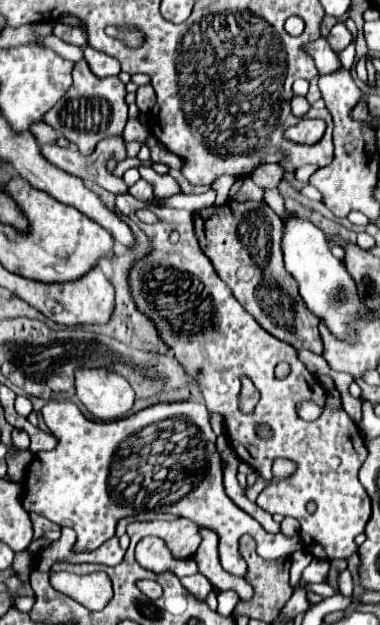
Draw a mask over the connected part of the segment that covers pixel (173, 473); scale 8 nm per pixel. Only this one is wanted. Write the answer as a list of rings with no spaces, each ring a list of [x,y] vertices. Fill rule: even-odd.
[[[196,399],[156,403],[116,421],[92,421],[86,419],[72,401],[50,401],[42,409],[42,417],[46,425],[56,425],[58,445],[52,451],[36,455],[28,465],[24,477],[24,509],[28,513],[40,513],[62,527],[74,529],[78,535],[78,551],[98,549],[102,543],[114,537],[116,521],[144,511],[172,513],[178,517],[192,519],[200,527],[216,531],[222,569],[238,577],[244,577],[246,573],[246,563],[238,549],[238,541],[242,535],[250,535],[258,543],[258,553],[264,559],[290,557],[294,551],[304,547],[300,535],[284,537],[282,533],[272,535],[264,531],[264,527],[256,519],[238,509],[226,497],[222,485],[222,459],[216,449],[216,433],[210,427],[210,413],[206,405]]]

